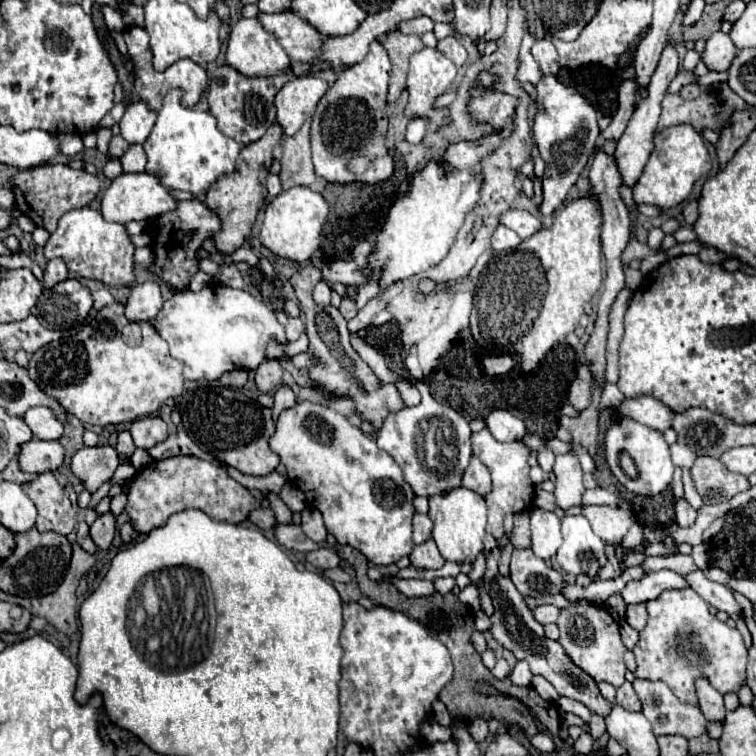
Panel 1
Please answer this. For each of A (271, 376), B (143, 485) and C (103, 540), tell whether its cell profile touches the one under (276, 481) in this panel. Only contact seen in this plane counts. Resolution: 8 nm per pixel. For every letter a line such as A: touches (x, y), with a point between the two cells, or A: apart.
A: apart
B: touches (235, 479)
C: apart

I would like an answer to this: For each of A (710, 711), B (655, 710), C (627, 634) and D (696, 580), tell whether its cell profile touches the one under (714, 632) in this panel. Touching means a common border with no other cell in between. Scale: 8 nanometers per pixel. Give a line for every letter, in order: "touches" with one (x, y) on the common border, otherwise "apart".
A: touches (710, 683)
B: touches (669, 688)
C: touches (638, 641)
D: touches (699, 595)

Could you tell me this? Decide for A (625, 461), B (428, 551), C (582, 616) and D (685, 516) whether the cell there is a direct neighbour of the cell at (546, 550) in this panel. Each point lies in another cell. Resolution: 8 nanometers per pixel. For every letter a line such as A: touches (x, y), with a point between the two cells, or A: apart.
A: apart
B: apart
C: apart
D: apart

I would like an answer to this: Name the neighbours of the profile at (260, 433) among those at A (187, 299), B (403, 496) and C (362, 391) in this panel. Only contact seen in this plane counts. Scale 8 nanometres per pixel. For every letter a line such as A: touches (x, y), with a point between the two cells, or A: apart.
A: touches (208, 382)
B: touches (269, 445)
C: apart

